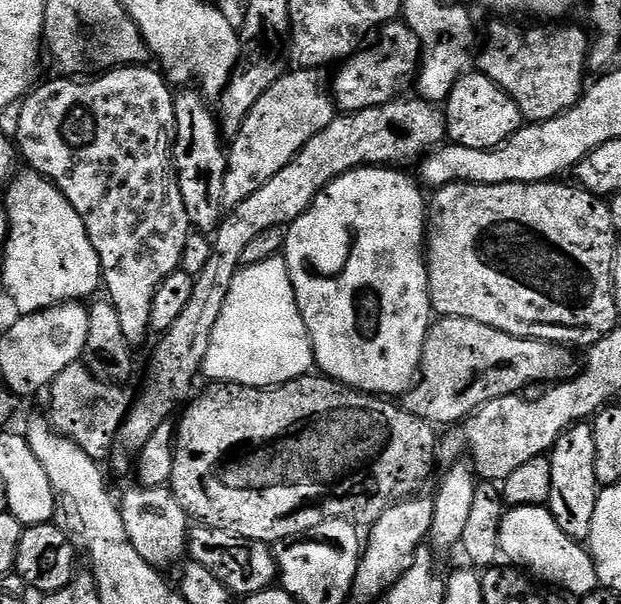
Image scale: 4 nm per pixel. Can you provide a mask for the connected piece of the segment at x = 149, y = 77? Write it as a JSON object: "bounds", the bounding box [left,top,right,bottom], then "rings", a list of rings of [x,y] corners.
{"bounds":[17,63,193,347],"rings":[[[143,63],[111,67],[106,71],[100,72],[103,74],[100,77],[93,78],[92,81],[70,81],[67,77],[59,77],[56,81],[45,82],[46,80],[44,80],[38,88],[28,93],[22,102],[20,131],[17,138],[17,149],[21,154],[22,160],[26,164],[28,161],[31,164],[28,166],[34,172],[42,173],[44,177],[48,177],[62,191],[65,199],[69,199],[69,203],[73,203],[77,215],[81,215],[81,219],[87,228],[89,239],[97,251],[99,262],[103,268],[101,281],[105,286],[105,293],[107,289],[106,296],[117,307],[117,313],[121,315],[121,331],[125,331],[125,339],[128,345],[132,347],[145,344],[147,336],[152,336],[151,316],[153,315],[153,301],[163,281],[174,273],[180,272],[187,238],[193,232],[191,220],[185,211],[185,203],[181,199],[179,176],[175,170],[175,158],[173,156],[175,152],[176,94],[174,92],[171,93],[170,87],[172,88],[172,86],[169,84],[168,78],[158,68],[155,68],[155,70],[146,69],[147,67]]]}

